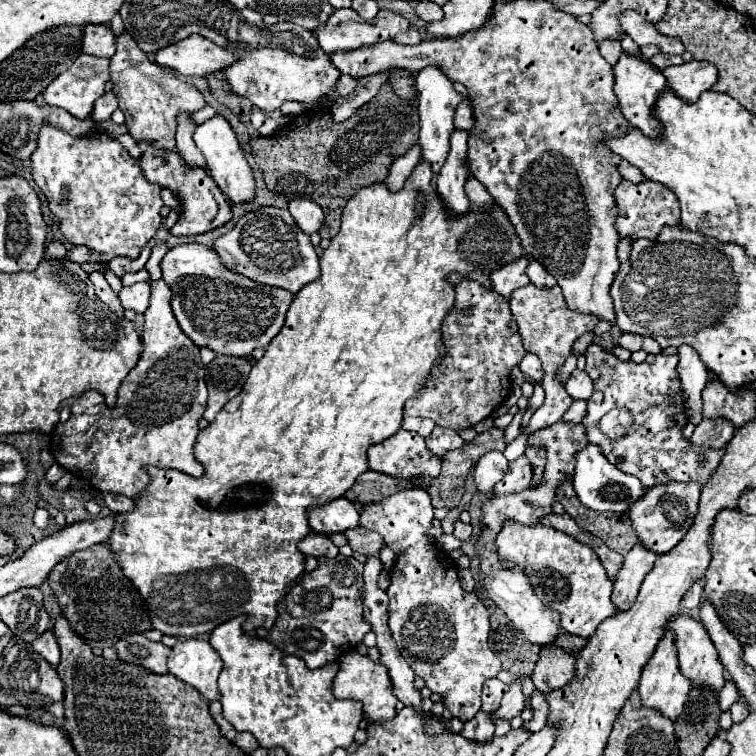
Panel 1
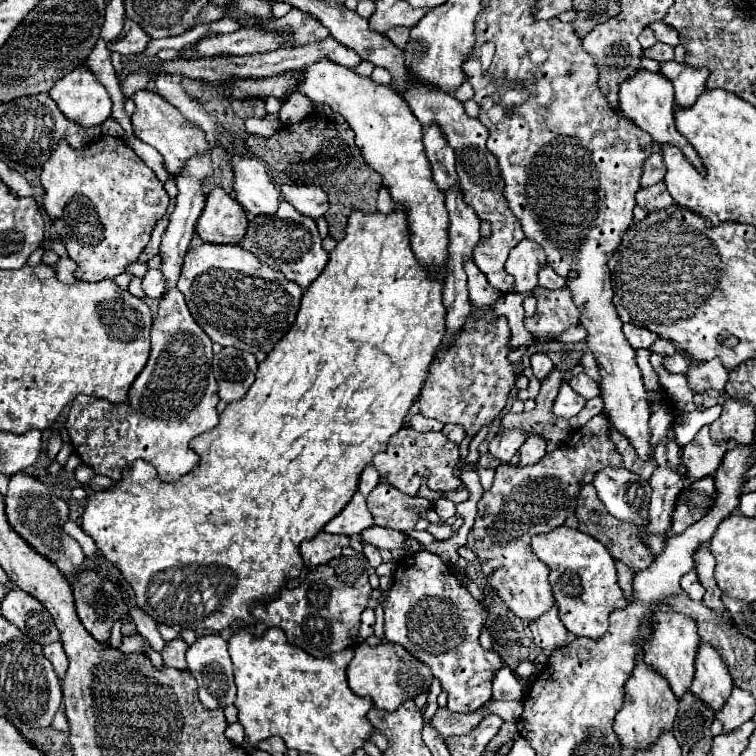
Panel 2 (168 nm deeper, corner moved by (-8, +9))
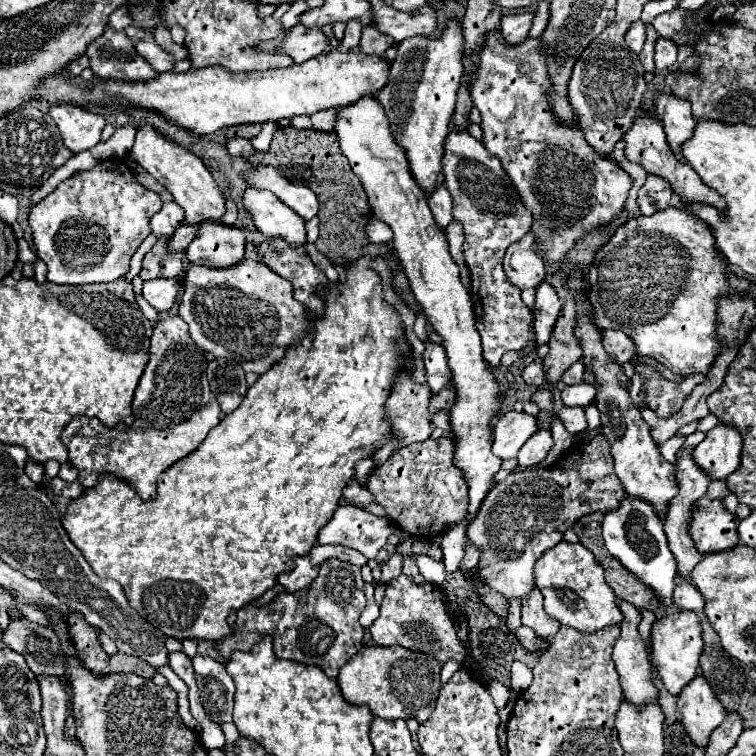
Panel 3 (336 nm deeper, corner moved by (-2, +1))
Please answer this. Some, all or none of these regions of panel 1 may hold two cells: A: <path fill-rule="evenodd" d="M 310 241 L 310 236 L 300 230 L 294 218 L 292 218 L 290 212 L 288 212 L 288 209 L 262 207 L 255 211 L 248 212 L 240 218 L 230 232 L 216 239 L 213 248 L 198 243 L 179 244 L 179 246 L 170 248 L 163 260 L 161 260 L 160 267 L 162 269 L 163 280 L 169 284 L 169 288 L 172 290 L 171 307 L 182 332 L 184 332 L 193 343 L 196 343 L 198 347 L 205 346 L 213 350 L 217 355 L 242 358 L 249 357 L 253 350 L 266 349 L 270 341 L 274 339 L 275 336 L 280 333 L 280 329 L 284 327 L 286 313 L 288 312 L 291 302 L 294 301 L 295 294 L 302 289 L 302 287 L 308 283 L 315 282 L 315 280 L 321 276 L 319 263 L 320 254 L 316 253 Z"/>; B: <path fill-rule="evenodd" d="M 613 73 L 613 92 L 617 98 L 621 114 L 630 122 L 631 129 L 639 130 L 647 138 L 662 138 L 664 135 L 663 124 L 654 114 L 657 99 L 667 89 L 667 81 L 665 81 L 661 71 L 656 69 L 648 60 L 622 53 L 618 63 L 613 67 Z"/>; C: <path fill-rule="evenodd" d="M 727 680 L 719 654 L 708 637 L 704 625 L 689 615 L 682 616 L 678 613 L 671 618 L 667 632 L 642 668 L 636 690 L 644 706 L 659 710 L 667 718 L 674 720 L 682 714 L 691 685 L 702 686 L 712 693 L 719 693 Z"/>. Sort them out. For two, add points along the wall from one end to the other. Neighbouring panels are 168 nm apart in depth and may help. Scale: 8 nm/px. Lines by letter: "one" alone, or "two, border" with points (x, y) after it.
A: two, border (213, 248), (230, 269), (256, 281), (283, 287), (294, 294)
B: one
C: two, border (667, 631), (671, 631), (674, 634), (679, 671), (691, 684)

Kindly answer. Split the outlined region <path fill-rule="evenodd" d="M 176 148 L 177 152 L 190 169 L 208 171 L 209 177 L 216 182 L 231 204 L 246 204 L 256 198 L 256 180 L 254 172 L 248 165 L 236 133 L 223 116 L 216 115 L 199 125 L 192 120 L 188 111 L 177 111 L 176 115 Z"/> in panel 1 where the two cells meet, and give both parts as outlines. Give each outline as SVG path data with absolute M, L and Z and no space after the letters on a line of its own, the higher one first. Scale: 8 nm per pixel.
M177 111L176 123L175 152L184 160L185 165L190 166L190 169L207 170L205 157L200 153L193 139L198 124L192 120L192 114L188 111Z
M216 115L197 126L193 139L198 149L200 149L200 153L205 157L209 177L212 178L213 182L216 182L218 188L230 200L229 203L246 204L246 202L255 201L256 180L254 180L254 172L244 158L242 147L229 122L223 116Z

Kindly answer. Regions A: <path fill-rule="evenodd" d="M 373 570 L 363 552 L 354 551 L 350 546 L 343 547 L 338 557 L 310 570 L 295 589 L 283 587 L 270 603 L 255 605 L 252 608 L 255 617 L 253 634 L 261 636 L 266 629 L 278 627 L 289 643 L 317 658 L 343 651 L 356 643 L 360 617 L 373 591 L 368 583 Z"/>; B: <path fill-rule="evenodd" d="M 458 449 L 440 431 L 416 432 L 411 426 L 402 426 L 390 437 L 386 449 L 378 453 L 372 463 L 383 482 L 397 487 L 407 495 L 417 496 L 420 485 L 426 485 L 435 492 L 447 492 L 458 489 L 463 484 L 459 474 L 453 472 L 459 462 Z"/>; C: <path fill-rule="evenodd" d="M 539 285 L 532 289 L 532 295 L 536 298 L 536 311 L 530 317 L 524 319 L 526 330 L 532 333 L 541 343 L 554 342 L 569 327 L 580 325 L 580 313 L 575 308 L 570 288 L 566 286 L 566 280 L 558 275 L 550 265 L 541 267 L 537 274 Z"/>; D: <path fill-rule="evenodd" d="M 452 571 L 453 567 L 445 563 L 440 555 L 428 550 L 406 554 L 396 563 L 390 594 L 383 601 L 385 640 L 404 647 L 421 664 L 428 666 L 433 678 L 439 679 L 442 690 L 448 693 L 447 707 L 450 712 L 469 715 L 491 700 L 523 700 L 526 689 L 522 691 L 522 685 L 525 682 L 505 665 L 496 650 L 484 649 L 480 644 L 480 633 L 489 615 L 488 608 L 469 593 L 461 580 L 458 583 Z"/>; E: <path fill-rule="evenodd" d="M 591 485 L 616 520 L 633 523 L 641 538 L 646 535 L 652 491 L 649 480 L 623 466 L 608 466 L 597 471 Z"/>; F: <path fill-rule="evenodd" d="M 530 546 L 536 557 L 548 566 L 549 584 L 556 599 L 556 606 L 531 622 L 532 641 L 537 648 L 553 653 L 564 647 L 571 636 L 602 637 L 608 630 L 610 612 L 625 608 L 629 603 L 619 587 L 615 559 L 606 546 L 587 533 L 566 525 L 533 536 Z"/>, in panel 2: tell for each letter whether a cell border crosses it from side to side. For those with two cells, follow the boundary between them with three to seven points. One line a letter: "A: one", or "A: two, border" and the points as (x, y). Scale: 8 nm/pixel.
A: one
B: one
C: two, border (539, 285), (552, 289), (565, 286)
D: two, border (504, 663), (495, 672), (492, 679), (491, 699)
E: one
F: two, border (556, 605), (559, 619), (570, 636)

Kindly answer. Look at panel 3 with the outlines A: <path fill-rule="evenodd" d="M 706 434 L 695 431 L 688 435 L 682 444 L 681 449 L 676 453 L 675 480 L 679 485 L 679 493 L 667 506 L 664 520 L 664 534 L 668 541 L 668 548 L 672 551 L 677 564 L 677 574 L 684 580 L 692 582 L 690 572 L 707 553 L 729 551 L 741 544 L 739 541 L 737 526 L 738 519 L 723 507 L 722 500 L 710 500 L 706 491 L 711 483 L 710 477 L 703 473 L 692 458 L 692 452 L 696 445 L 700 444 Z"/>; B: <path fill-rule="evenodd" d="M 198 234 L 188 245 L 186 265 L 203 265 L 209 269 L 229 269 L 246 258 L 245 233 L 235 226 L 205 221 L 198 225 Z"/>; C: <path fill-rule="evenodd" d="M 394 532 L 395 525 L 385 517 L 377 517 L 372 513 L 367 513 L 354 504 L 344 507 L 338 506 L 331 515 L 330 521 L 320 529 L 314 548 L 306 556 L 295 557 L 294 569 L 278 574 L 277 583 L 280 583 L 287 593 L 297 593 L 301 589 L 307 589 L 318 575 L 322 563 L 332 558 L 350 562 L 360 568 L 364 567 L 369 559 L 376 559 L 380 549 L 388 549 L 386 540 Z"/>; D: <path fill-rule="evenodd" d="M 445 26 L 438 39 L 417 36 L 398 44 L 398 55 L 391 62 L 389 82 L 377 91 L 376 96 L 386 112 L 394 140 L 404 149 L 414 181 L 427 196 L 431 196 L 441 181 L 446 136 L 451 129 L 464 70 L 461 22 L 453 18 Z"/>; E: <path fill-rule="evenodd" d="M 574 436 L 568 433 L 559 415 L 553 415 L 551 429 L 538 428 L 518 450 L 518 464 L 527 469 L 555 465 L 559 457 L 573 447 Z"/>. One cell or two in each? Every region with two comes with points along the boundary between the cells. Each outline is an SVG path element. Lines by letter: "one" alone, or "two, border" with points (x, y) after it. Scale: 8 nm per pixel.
A: two, border (705, 496), (692, 508), (688, 526), (689, 535), (695, 548), (702, 556)
B: one
C: two, border (317, 544), (342, 544), (358, 550), (368, 559)
D: one
E: two, border (551, 429), (553, 445), (542, 460), (541, 465)

